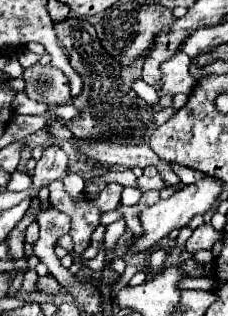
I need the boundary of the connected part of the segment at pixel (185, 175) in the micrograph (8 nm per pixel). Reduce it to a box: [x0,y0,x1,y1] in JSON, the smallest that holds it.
[171,163,206,185]

